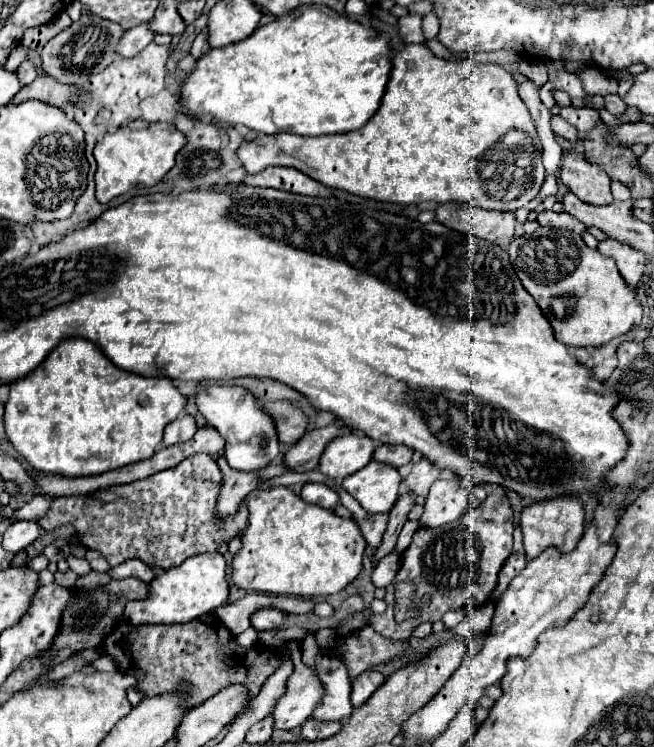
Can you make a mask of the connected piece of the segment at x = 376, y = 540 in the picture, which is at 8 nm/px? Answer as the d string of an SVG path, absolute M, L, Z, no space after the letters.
M335 486L335 490L339 492L339 498L341 498L341 504L347 506L351 512L353 512L353 520L357 522L367 546L371 550L377 550L383 542L383 534L387 530L387 522L389 522L389 514L369 514L367 510L363 510L359 506L359 502L347 494L341 486Z

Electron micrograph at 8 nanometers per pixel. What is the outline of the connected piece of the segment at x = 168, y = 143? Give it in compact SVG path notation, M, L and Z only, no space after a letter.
M133 120L127 126L119 128L113 134L107 134L101 142L95 144L95 160L97 160L97 200L109 202L111 198L125 194L135 184L155 186L165 174L175 166L177 152L185 146L185 136L171 122L145 122Z

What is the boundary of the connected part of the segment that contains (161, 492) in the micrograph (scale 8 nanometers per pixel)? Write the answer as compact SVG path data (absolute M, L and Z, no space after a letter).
M207 454L185 458L179 466L161 470L145 480L111 486L85 496L53 498L49 512L39 520L43 530L73 524L81 542L97 550L109 566L129 558L141 558L149 566L169 570L189 556L215 552L221 542L239 536L247 526L247 502L243 500L235 514L217 518L217 498L223 488L223 474L217 462Z

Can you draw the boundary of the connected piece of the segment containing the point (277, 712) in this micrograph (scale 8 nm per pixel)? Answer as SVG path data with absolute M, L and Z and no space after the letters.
M301 658L293 660L295 670L287 680L287 692L277 700L273 708L275 728L293 730L301 726L325 694L325 686L319 680L317 670L305 666Z

